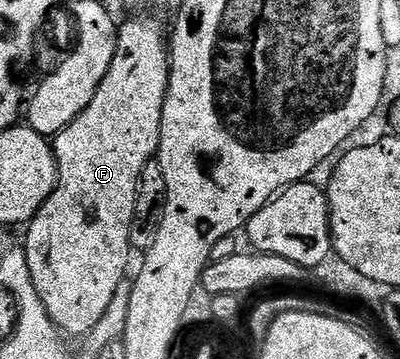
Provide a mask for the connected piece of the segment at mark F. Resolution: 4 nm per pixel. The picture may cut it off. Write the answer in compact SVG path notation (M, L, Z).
M130 16L126 23L118 30L118 46L113 47L114 59L108 68L108 76L100 80L100 88L96 88L96 96L92 96L92 104L72 120L68 128L64 128L60 133L53 135L52 145L54 147L54 158L58 162L58 186L48 196L48 200L40 208L40 212L35 218L30 219L25 227L26 238L24 245L28 256L28 272L32 272L32 284L36 284L36 292L44 304L50 319L58 325L63 335L82 334L89 336L92 328L100 324L104 312L108 312L108 304L112 304L116 288L127 281L126 269L130 266L130 233L132 232L132 220L136 212L136 200L138 199L138 186L142 183L142 173L149 162L155 161L158 145L160 144L160 132L162 131L162 113L164 112L164 100L168 92L170 83L170 51L168 49L168 30L162 27L162 22L158 18L142 18L146 16Z

